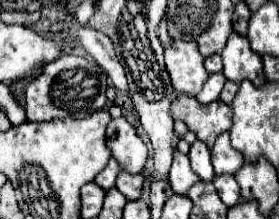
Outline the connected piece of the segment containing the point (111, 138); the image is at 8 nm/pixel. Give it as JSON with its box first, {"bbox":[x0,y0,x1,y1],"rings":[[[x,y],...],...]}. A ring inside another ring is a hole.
{"bbox":[106,116,148,174],"rings":[[[124,116],[110,120],[106,130],[106,146],[118,160],[120,168],[130,174],[140,174],[148,160],[148,148],[136,130],[128,124]]]}

